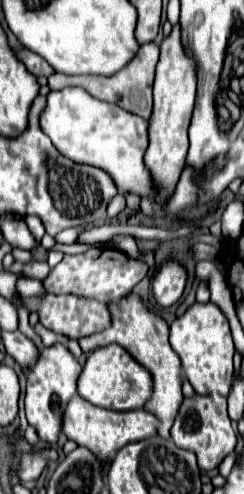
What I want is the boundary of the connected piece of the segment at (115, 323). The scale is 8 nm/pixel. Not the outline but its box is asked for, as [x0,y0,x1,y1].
[80,293,182,439]

